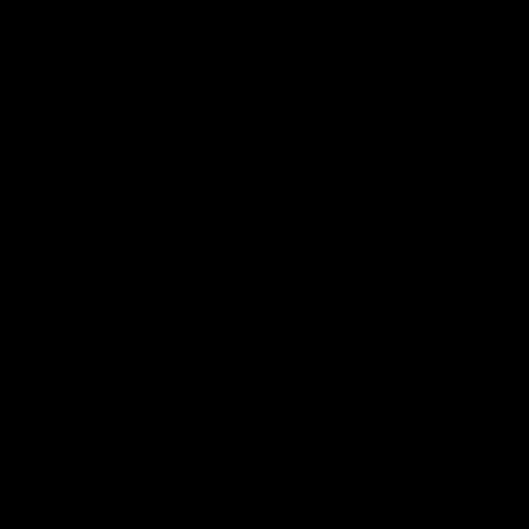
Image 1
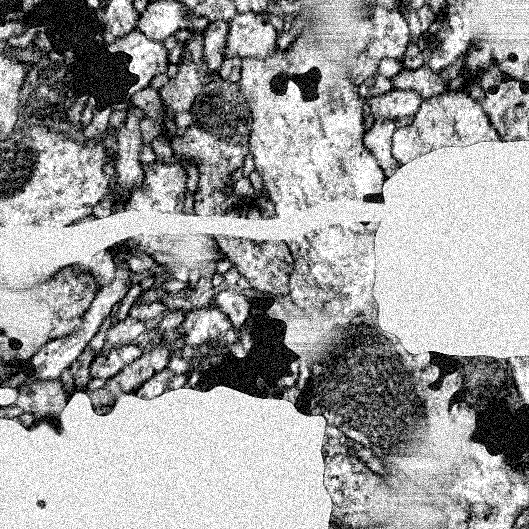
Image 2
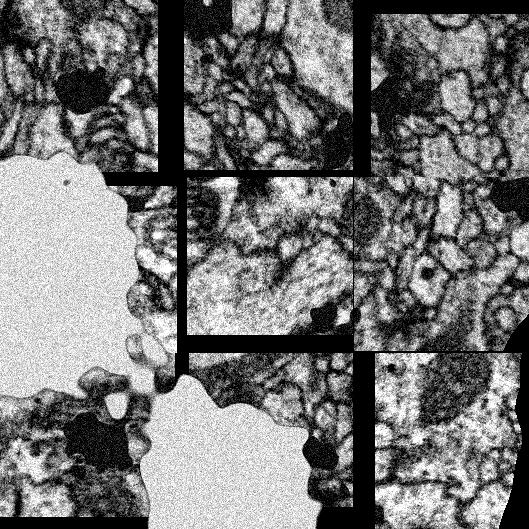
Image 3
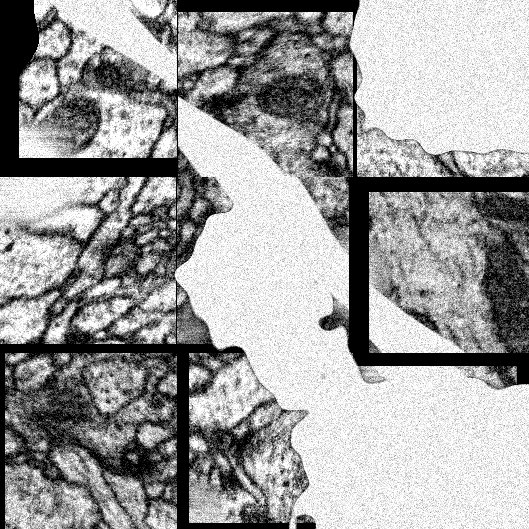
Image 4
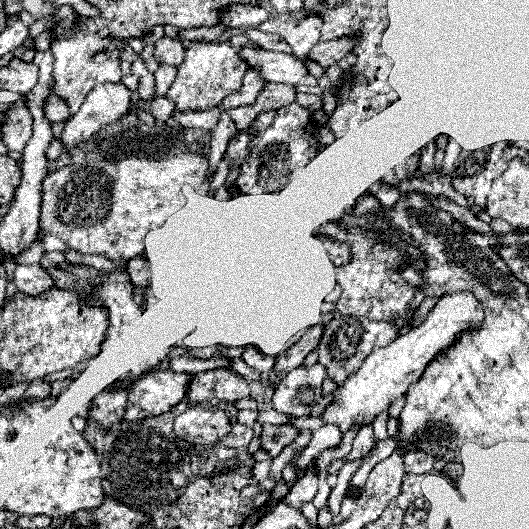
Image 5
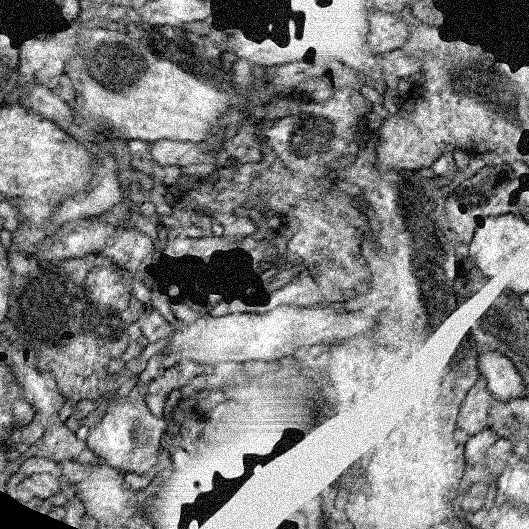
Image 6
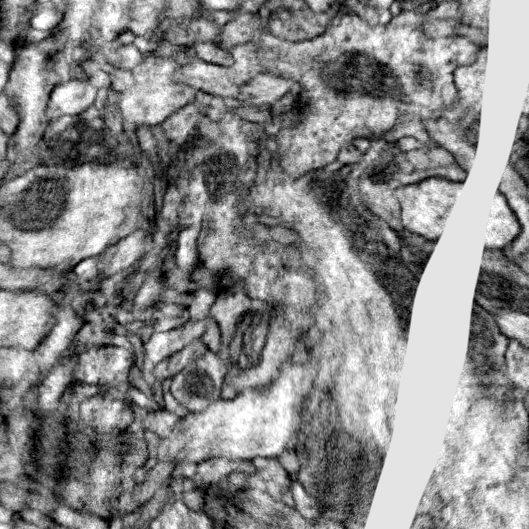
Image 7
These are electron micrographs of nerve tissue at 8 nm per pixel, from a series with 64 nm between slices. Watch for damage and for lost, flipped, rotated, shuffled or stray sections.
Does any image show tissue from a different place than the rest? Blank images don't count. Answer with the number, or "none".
none

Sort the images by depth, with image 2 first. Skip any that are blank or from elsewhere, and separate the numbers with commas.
2, 4, 3, 7, 6, 5

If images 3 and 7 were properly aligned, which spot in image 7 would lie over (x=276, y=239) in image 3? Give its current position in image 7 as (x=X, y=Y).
(x=256, y=249)

